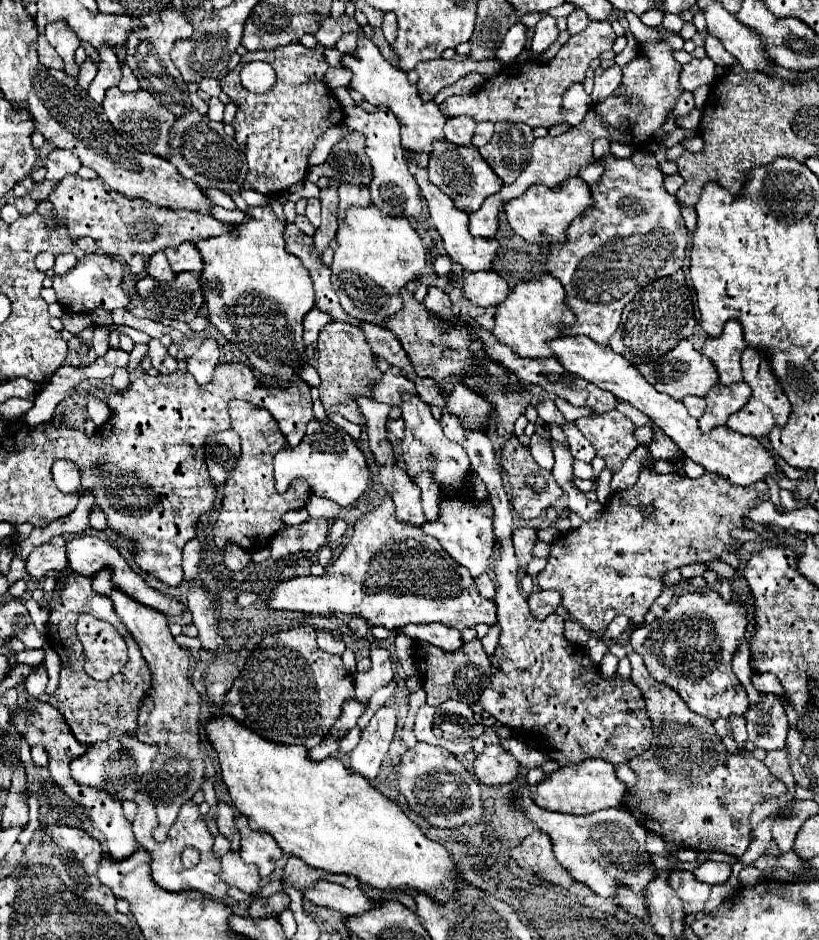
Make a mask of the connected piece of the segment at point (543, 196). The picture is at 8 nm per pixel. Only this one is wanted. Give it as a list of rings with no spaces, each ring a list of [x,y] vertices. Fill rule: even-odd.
[[[571,176],[571,180],[563,180],[559,188],[533,184],[519,198],[513,198],[505,204],[505,216],[515,234],[523,236],[527,242],[549,246],[551,242],[563,242],[571,220],[581,216],[589,206],[591,206],[589,186],[581,178]]]

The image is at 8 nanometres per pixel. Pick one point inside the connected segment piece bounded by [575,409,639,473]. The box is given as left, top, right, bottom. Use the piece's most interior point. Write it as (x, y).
(612, 436)

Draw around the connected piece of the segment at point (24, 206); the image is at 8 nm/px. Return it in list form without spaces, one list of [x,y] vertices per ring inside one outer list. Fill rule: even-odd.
[[[27,194],[27,196],[21,196],[21,198],[15,200],[15,206],[17,206],[19,214],[27,214],[27,216],[29,216],[31,212],[35,212],[37,204],[39,204],[39,200],[33,200],[29,194]]]

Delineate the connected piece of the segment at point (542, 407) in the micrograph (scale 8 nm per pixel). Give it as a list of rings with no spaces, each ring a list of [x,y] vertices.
[[[545,398],[545,400],[537,402],[535,408],[537,408],[539,416],[541,416],[545,422],[557,422],[559,426],[565,426],[565,418],[563,418],[563,414],[559,412],[559,408],[555,406],[555,402],[553,402],[551,398]]]

